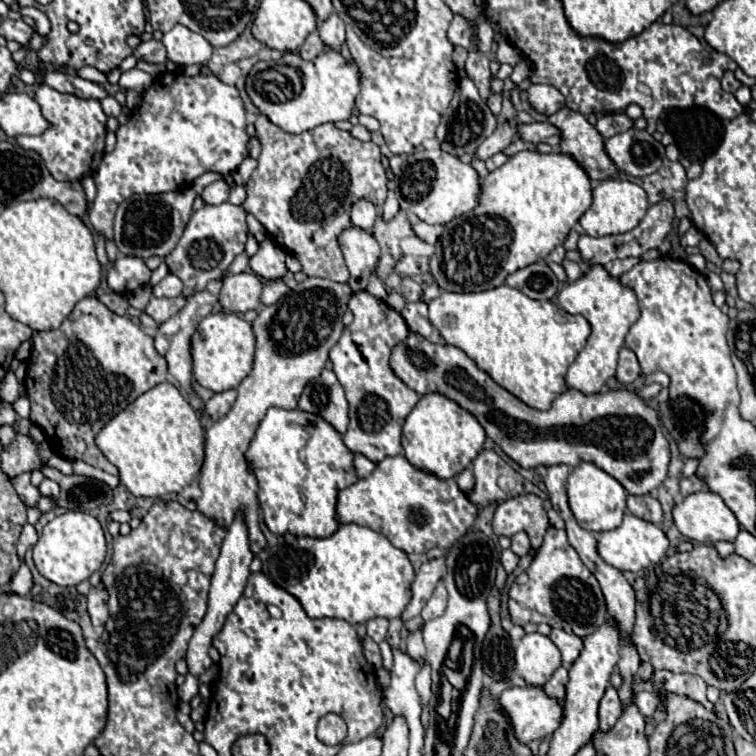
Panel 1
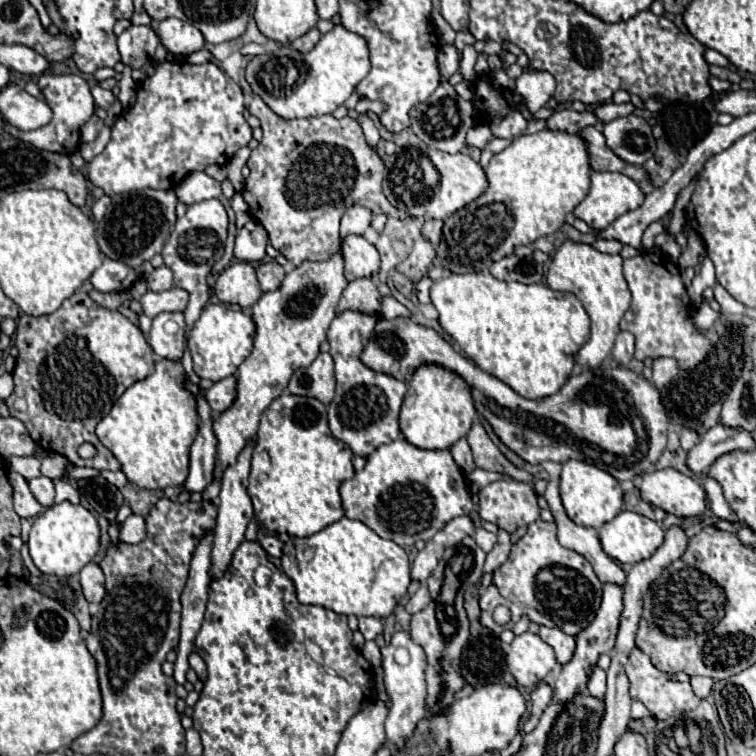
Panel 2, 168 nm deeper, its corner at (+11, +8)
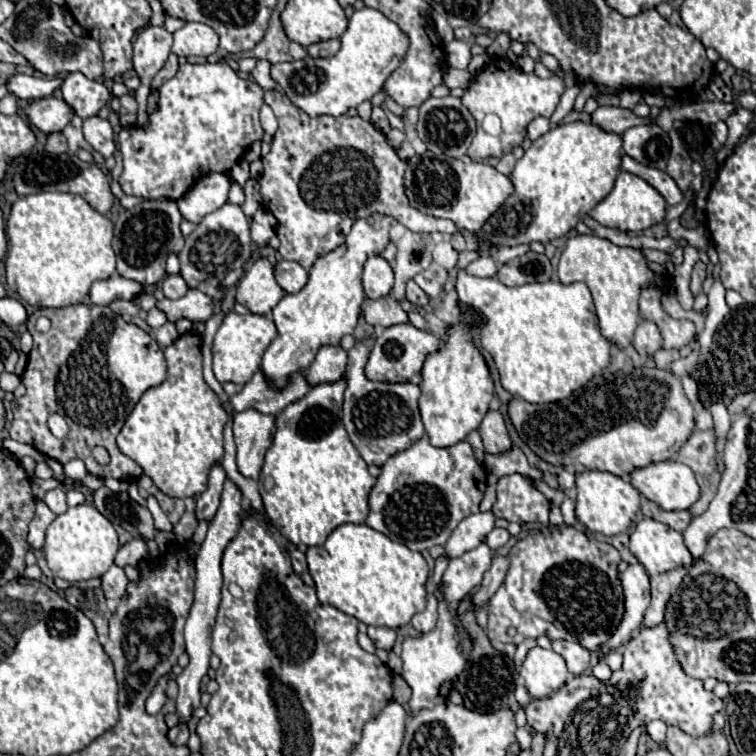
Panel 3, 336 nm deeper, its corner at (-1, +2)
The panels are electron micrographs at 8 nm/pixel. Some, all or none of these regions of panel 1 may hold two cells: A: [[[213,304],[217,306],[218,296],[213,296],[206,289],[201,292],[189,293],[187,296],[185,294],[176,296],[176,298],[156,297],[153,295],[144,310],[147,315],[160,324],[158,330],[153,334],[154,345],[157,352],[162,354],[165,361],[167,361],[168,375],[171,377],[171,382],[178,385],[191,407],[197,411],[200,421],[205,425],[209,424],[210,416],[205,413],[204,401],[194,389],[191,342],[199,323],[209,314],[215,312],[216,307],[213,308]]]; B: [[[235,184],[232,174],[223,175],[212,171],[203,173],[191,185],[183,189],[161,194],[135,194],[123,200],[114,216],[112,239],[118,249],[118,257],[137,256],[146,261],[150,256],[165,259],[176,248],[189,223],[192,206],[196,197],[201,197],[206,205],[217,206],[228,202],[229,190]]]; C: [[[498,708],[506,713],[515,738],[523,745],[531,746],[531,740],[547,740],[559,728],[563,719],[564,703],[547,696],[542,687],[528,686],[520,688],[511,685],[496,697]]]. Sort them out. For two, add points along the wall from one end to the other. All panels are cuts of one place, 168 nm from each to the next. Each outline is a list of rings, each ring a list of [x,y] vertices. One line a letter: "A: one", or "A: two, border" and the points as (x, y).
A: two, border (186, 296), (183, 306), (160, 324)
B: two, border (229, 187), (222, 179), (217, 179), (209, 183), (200, 192), (200, 196)
C: one

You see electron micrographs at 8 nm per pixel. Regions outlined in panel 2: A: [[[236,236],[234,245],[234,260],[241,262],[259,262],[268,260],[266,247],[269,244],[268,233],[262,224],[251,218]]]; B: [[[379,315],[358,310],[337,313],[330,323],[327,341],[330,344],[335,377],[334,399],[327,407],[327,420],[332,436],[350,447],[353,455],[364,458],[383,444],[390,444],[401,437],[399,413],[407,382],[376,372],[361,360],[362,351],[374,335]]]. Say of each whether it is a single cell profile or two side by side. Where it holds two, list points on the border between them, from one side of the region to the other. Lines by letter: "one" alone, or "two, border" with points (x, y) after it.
A: one
B: one

